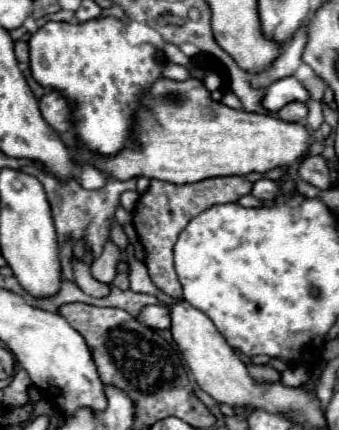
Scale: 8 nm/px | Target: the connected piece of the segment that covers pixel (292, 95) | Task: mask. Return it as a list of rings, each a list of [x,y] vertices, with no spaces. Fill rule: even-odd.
[[[293,76],[289,78],[281,78],[277,82],[273,82],[267,92],[265,92],[265,98],[263,98],[263,106],[271,112],[277,112],[281,110],[285,104],[289,102],[307,102],[309,100],[309,92],[307,88]]]

